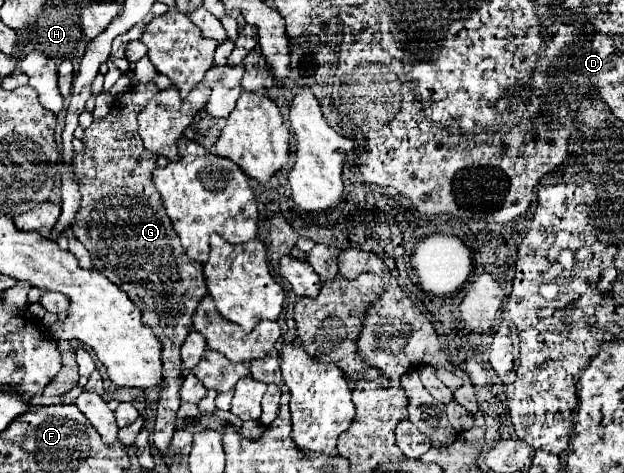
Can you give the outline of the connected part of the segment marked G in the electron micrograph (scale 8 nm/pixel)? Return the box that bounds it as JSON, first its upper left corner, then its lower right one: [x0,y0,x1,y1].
[72,82,206,452]

